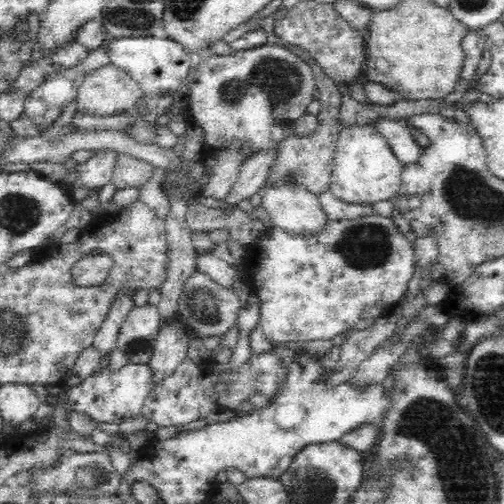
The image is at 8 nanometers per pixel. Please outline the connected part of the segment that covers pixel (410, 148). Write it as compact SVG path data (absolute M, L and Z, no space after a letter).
M382 120L374 126L390 137L394 153L405 165L416 165L422 158L423 147L412 137L410 131L399 126L396 120Z

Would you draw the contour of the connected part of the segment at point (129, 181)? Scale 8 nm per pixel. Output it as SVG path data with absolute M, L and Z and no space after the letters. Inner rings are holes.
M119 152L111 180L117 189L140 187L152 178L156 172L156 167L148 161L132 156L130 153Z

